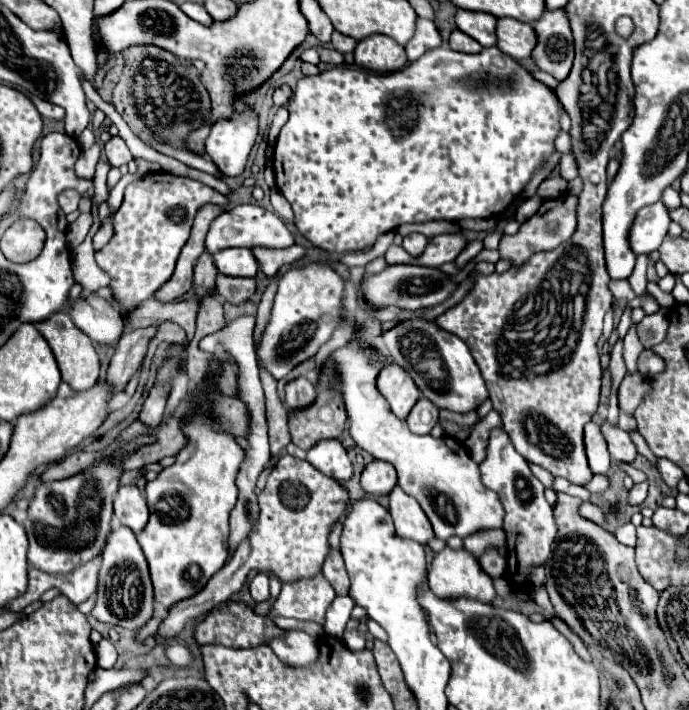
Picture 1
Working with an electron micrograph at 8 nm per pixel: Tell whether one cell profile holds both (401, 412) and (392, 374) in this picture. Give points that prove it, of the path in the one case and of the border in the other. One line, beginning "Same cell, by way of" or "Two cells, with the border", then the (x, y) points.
Same cell, by way of (398, 393)

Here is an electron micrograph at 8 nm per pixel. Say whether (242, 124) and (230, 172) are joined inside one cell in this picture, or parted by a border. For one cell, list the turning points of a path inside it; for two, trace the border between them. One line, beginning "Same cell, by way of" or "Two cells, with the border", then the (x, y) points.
Same cell, by way of (240, 148)

